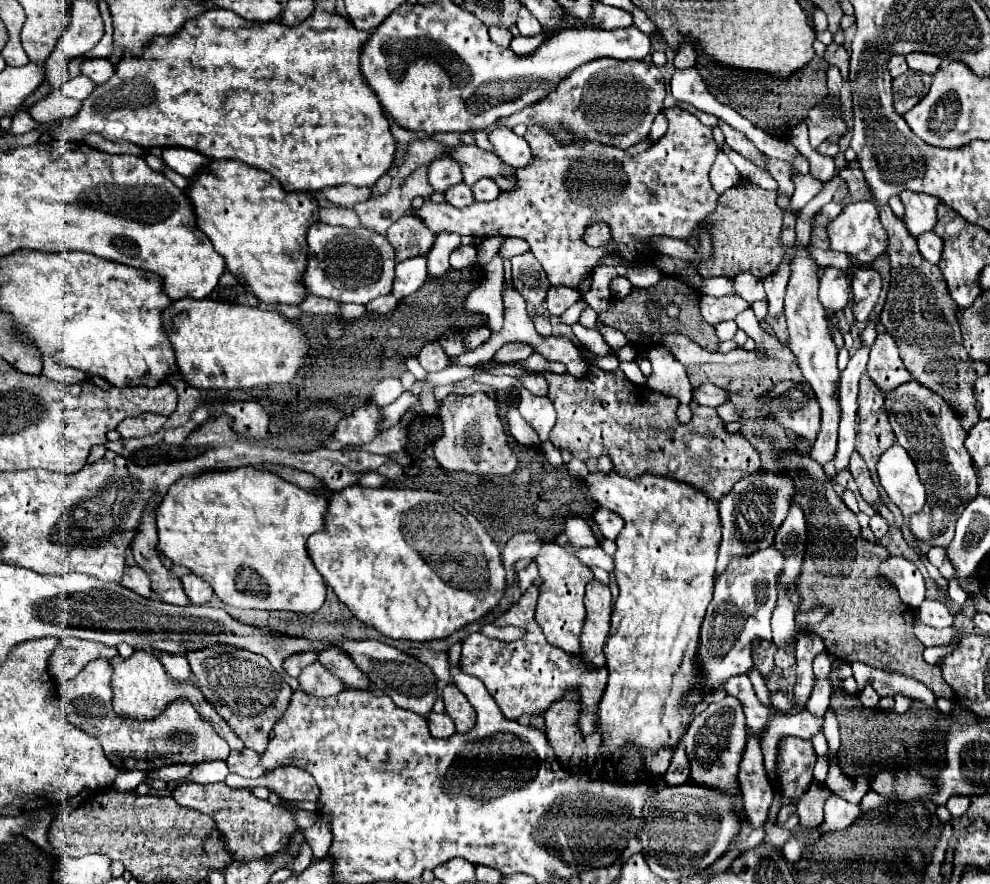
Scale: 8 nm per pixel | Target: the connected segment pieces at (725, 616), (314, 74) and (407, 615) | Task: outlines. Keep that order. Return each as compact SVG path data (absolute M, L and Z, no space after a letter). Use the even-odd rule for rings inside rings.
M767 547L751 555L733 555L721 575L715 579L713 599L701 627L699 661L707 675L711 689L725 683L725 679L747 673L753 667L751 647L755 639L772 642L771 613L777 605L777 573L781 571L783 557L777 549Z
M209 9L201 17L195 17L193 21L187 21L183 29L175 35L169 37L153 37L145 47L143 55L135 57L131 53L125 53L121 61L115 65L115 73L109 81L97 85L93 93L83 101L81 111L67 123L57 127L57 139L65 141L83 141L87 135L97 133L103 139L113 139L113 141L131 141L135 145L153 149L165 149L165 147L185 147L193 149L197 153L203 153L209 159L235 159L241 163L247 163L251 167L263 169L271 173L285 191L321 191L325 187L337 187L337 185L355 185L355 187L373 187L375 181L389 171L393 163L393 153L395 153L395 139L389 131L387 117L379 105L377 95L373 89L367 85L365 77L359 71L359 53L361 45L367 41L369 33L361 33L353 29L353 25L333 13L327 11L313 11L311 17L301 21L295 27L285 27L277 21L247 21L239 17L233 11L227 9ZM107 125L121 125L115 129L115 133L107 131Z
M351 485L351 487L345 487L343 491L333 493L331 499L329 499L327 511L325 511L325 529L321 533L313 533L309 537L307 551L309 551L309 557L313 559L317 571L331 585L331 589L335 591L335 595L339 597L339 601L343 601L349 607L349 611L359 621L363 621L365 625L375 627L381 635L391 637L391 639L433 641L433 639L449 637L455 629L459 629L459 627L463 627L467 623L473 623L479 617L483 617L487 611L491 611L499 603L499 599L503 597L503 591L505 591L505 585L507 585L505 567L503 567L503 561L501 561L499 547L495 545L495 541L487 533L487 527L481 523L479 515L473 515L473 511L469 511L459 499L453 499L453 497L449 497L445 493L431 493L429 489L396 487L371 489L371 487L363 487L363 485Z

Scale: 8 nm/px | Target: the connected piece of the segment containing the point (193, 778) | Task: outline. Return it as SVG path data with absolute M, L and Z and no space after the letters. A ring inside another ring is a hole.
M207 761L207 763L199 763L193 765L193 771L179 781L171 781L167 783L166 789L173 790L179 783L191 781L191 783L217 783L217 781L225 781L229 769L225 765L225 761Z

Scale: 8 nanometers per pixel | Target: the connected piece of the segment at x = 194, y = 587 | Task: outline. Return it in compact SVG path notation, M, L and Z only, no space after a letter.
M187 575L187 577L183 577L181 581L183 581L183 589L185 589L185 593L187 593L187 597L189 597L191 603L195 603L195 605L205 605L205 603L211 601L213 589L211 589L201 577L197 577L197 575Z

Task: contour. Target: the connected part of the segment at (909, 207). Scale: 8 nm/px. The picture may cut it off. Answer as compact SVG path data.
M901 191L899 193L905 215L903 223L909 229L913 237L919 237L921 233L933 231L937 225L937 205L941 203L937 197L925 195L925 193L913 193L913 191Z

